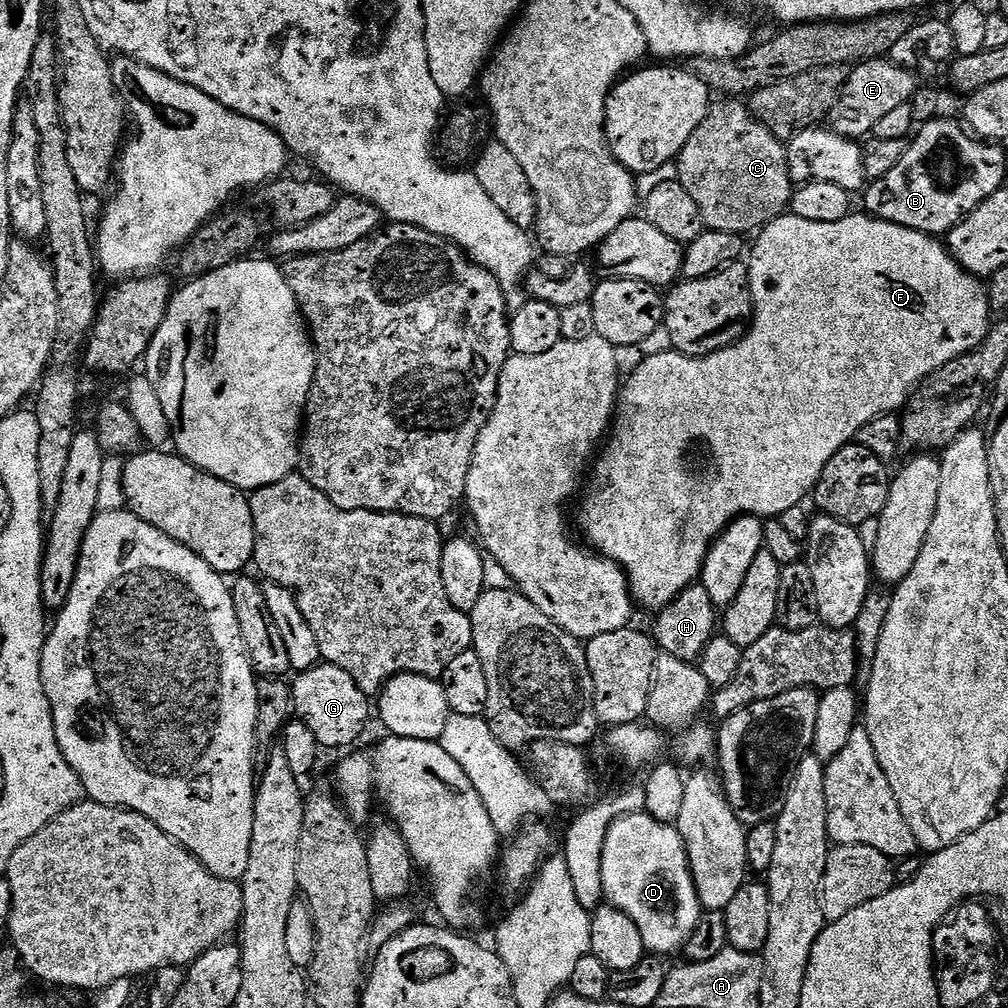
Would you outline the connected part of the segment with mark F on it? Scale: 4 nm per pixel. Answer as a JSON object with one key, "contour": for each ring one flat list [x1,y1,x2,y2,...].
{"contour":[[785,214,759,229,756,238,756,245,753,248,751,245,746,260,748,281,752,287,752,323,748,331,735,344,709,356,684,356,669,350,646,358,629,373,616,398,614,427,602,451,595,457,582,488,585,495,580,504,583,539,601,556,623,568,632,589,632,599,639,607,641,604,651,610,662,609,674,602,682,590,697,583,706,554,731,520,740,516,779,518,786,510,801,507,804,499,815,493,818,478,822,470,826,470,826,462,830,462,838,450,855,441,858,430,862,430,866,422,876,416,899,413,927,376,934,374,938,366,946,366,950,358,958,358,963,352,978,347,992,326,994,313,988,304,987,287,971,276,937,237,927,236,925,232,867,214,853,214,842,218,842,222,806,222,806,218]]}

